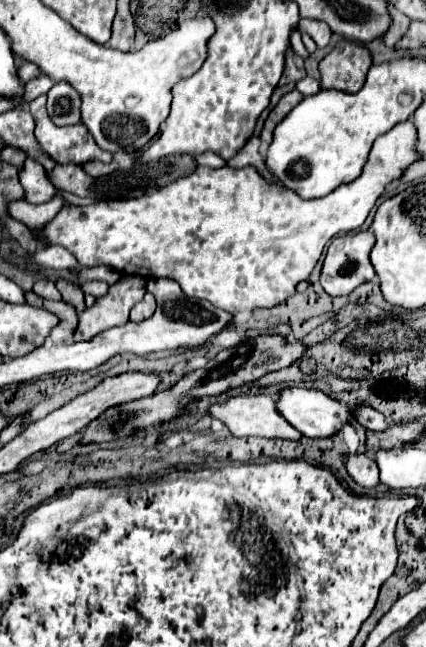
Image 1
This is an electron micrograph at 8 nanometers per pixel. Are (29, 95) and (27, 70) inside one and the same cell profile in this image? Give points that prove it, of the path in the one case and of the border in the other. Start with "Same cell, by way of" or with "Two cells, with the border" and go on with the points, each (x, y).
Two cells, with the border (23, 83), (26, 83), (26, 81), (30, 81), (30, 79), (34, 79), (34, 77), (39, 77), (42, 74)

